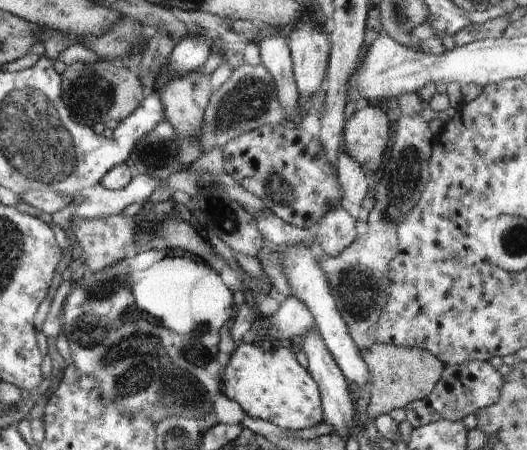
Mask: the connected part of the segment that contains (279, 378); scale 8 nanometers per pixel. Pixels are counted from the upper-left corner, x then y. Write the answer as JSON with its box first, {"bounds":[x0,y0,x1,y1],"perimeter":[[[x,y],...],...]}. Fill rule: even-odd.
{"bounds":[222,338,323,430],"perimeter":[[[260,338],[236,345],[222,377],[222,392],[237,401],[245,415],[266,419],[285,430],[306,429],[323,419],[321,395],[315,379],[296,360],[288,347],[279,347],[280,339]]]}

